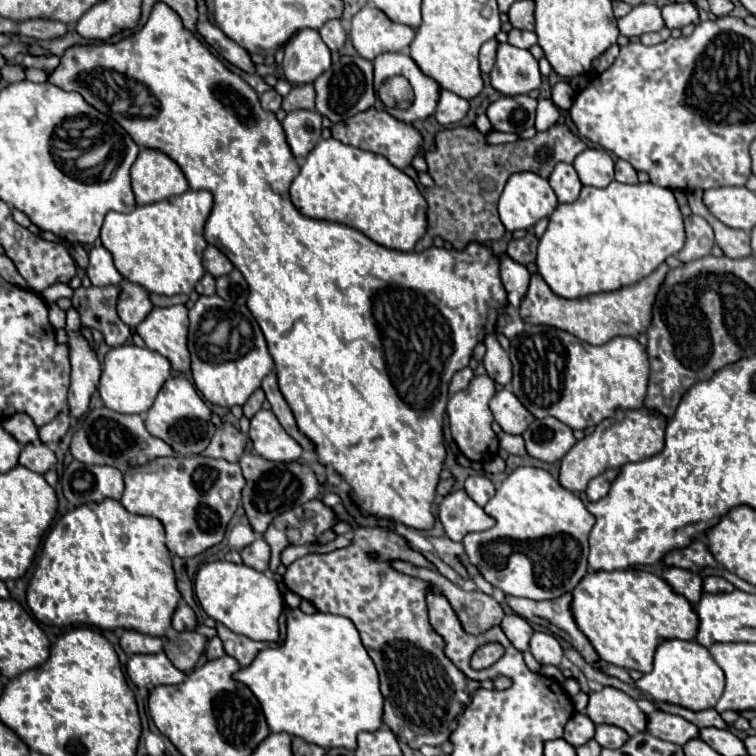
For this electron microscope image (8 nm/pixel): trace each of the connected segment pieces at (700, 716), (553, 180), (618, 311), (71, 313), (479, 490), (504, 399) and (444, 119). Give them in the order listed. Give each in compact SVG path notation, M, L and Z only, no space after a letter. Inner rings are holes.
M655 704L655 708L663 710L663 712L669 712L669 714L677 714L677 716L683 716L685 720L693 722L695 726L699 728L719 728L719 730L727 730L729 726L723 722L723 718L713 710L709 708L707 712L687 712L687 708L671 708L671 704Z
M557 164L549 176L549 184L555 190L559 202L575 202L583 188L583 184L571 164Z
M661 264L653 274L649 274L647 278L643 278L637 284L619 288L615 292L585 296L585 298L577 298L577 300L565 300L565 298L555 296L543 278L533 276L525 298L521 300L519 312L521 312L523 320L529 324L553 326L553 328L565 330L565 332L577 336L579 340L585 340L595 346L601 346L615 336L633 336L635 338L637 334L645 334L647 328L651 326L651 312L653 312L655 296L667 276L667 270L669 270L669 266Z
M75 308L67 310L65 332L69 336L69 360L71 360L71 388L69 388L69 414L79 418L89 408L89 398L95 392L101 376L101 364L95 350L81 334L81 320Z
M475 474L469 476L465 482L465 492L479 504L485 506L489 502L489 498L495 494L495 486L493 482L485 476L485 474Z
M509 390L497 392L493 396L489 408L495 416L495 422L507 434L523 434L527 430L527 426L535 420L531 416L531 412L527 412L527 408L523 408L523 404L519 404L515 394L511 394Z
M441 90L441 98L439 98L439 104L437 104L437 110L435 110L435 118L439 124L447 126L447 124L457 124L461 122L469 112L469 102L455 96L453 92L447 92L447 90Z

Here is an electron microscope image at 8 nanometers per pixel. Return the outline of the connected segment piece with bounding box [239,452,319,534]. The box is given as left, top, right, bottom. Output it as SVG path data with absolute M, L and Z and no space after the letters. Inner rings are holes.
M245 452L239 460L239 466L241 466L243 476L247 480L247 484L243 488L241 502L243 502L245 514L253 526L253 530L259 534L263 534L267 530L267 526L271 524L271 520L275 516L319 496L319 482L315 478L315 474L313 472L305 474L301 470L299 462L289 462L289 464L269 462L269 460L263 460L259 454Z

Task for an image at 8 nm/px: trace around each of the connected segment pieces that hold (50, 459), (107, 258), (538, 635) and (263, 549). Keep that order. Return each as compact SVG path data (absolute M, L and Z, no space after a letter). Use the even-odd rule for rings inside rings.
M43 442L25 444L21 450L21 456L19 456L21 466L25 466L33 472L39 472L39 474L45 474L55 462L57 462L57 458L55 458L53 450Z
M95 246L89 252L87 276L89 276L93 286L109 286L109 284L119 284L121 282L121 274L113 264L113 256L103 246Z
M535 632L529 644L531 654L535 656L535 660L541 666L559 666L561 658L563 658L563 648L559 646L559 642L547 634L547 632Z
M257 538L253 544L241 550L241 558L245 566L255 568L257 572L265 572L269 568L269 544L263 538Z

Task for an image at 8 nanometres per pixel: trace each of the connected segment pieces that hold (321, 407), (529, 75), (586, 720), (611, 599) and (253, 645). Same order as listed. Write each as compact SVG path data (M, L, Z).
M155 4L147 24L131 38L117 42L117 44L91 44L91 46L75 46L65 52L61 58L61 66L51 74L51 84L63 88L63 90L75 90L79 92L87 104L97 108L99 112L107 114L119 122L125 132L137 142L137 146L161 150L167 156L171 156L179 168L187 174L187 182L191 190L209 190L215 198L215 206L211 210L211 216L205 224L205 240L219 248L233 266L243 274L243 278L249 284L249 300L247 308L255 316L257 324L261 326L269 354L275 362L275 372L279 380L279 388L293 410L293 416L297 420L297 428L313 442L317 460L323 466L331 466L349 486L351 486L351 500L365 516L385 518L391 522L401 522L415 530L431 530L435 526L433 516L433 502L437 498L437 484L439 476L447 458L447 448L443 444L443 414L447 406L449 396L449 382L453 374L465 366L469 366L469 360L473 356L473 348L483 342L485 334L493 334L497 326L499 310L509 304L507 290L499 276L499 258L493 254L491 248L479 242L467 244L463 250L447 250L431 246L423 252L401 252L385 248L371 238L367 238L363 232L337 224L337 222L325 222L325 220L313 220L297 212L297 208L291 204L289 198L289 186L293 178L299 174L299 164L295 162L295 156L291 154L291 148L287 144L283 126L275 118L273 112L265 112L259 104L257 92L241 80L235 72L231 72L211 50L195 38L191 32L183 28L183 22L179 16L165 4Z
M499 44L497 62L491 70L491 86L503 96L529 94L541 86L541 72L537 60L529 50L511 44Z
M575 712L575 716L567 722L565 726L565 740L571 744L571 746L583 746L587 744L591 738L595 736L595 724L591 722L589 716L585 714L579 714Z
M645 570L589 572L579 582L579 588L575 588L573 592L571 610L573 610L579 630L591 640L601 660L621 666L625 670L639 670L641 674L651 672L655 650L663 640L695 640L697 630L699 630L697 612L687 602L687 598L673 592L673 588L663 578L651 572L645 572Z
M219 622L215 628L217 628L217 636L219 636L221 642L223 642L225 654L233 656L241 666L251 664L251 660L255 658L255 652L259 652L261 648L267 646L267 644L255 642L255 640L251 640L251 638L247 638L247 636L241 636L241 634L231 632L231 630L225 628L221 622Z

